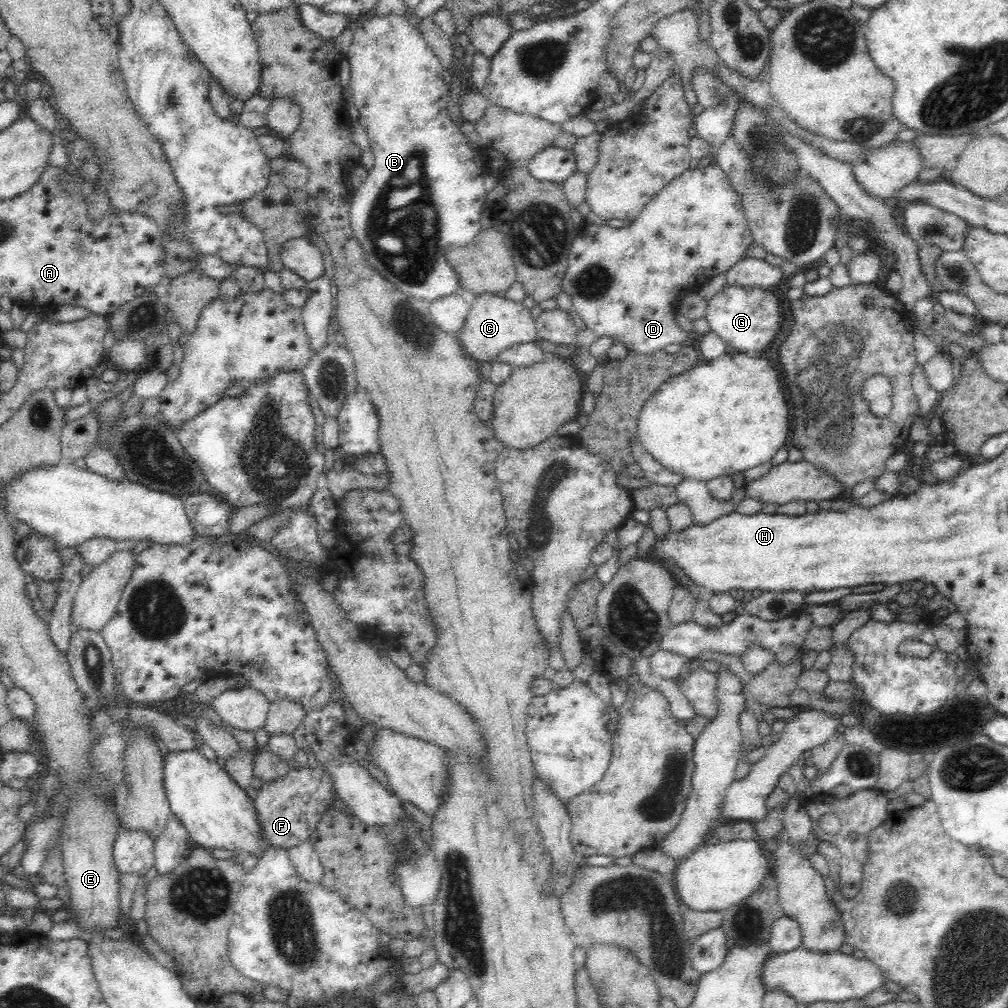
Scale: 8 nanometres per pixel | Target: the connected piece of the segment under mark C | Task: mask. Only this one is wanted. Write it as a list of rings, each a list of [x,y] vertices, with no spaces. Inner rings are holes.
[[[480,294],[474,300],[466,323],[459,331],[457,340],[470,358],[479,364],[488,362],[492,364],[497,360],[498,354],[516,346],[516,344],[535,343],[538,339],[537,328],[532,316],[521,302],[510,302],[503,296],[495,294]]]

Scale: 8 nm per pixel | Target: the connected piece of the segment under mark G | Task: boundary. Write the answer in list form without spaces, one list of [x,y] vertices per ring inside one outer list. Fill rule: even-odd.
[[[725,285],[714,298],[708,301],[705,319],[708,321],[710,331],[737,353],[759,355],[765,347],[768,348],[772,344],[772,340],[776,338],[775,335],[782,328],[780,300],[769,289]]]

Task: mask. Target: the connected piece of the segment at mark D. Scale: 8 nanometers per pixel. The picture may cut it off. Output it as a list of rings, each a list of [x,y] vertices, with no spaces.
[[[708,165],[706,167],[695,167],[693,170],[685,170],[680,176],[671,180],[660,192],[656,193],[651,203],[648,203],[640,214],[628,224],[624,224],[620,228],[611,228],[608,225],[598,225],[594,223],[585,223],[576,234],[568,254],[568,264],[566,273],[561,283],[561,291],[566,293],[572,299],[572,309],[578,313],[584,322],[584,328],[592,331],[601,339],[603,337],[611,338],[613,343],[622,343],[629,352],[638,352],[645,356],[654,356],[658,352],[665,352],[669,345],[687,344],[693,338],[689,336],[683,328],[676,322],[677,307],[679,302],[690,294],[697,293],[701,290],[704,284],[708,284],[718,273],[726,273],[732,265],[735,265],[739,260],[746,258],[746,251],[750,244],[753,243],[753,234],[747,225],[747,220],[744,214],[744,209],[741,203],[740,195],[734,190],[732,183],[726,173],[718,166]]]

